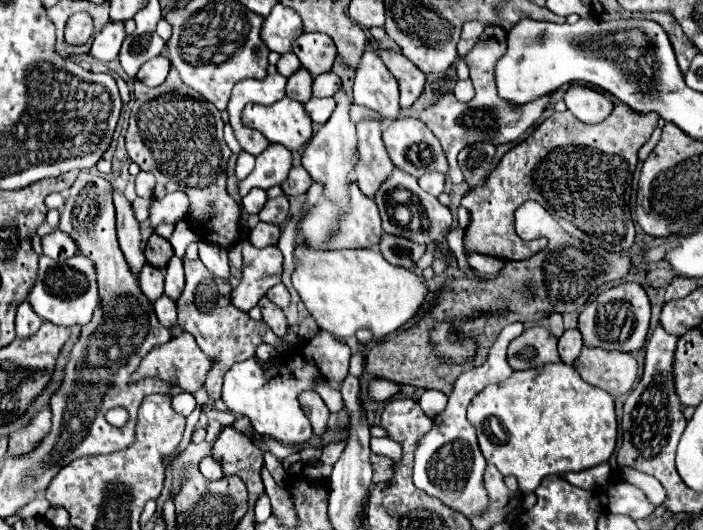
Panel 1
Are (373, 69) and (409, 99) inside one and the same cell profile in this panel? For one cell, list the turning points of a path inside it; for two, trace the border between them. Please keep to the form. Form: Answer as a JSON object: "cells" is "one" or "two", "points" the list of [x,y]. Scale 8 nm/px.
{"cells":"two","points":[[376,49],[380,60],[398,81],[400,108],[402,110]]}

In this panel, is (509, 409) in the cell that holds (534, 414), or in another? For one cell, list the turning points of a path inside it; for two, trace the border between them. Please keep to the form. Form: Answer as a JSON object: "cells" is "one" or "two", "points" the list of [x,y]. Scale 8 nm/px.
{"cells":"one","points":[[521,411]]}

